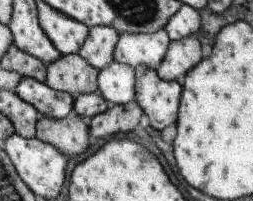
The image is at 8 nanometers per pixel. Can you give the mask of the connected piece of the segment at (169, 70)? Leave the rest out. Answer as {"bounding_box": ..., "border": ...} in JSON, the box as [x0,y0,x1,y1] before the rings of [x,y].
{"bounding_box":[157,36,203,81],"border":[[[193,36],[170,41],[157,74],[168,81],[184,77],[203,58],[201,45],[201,41]]]}

